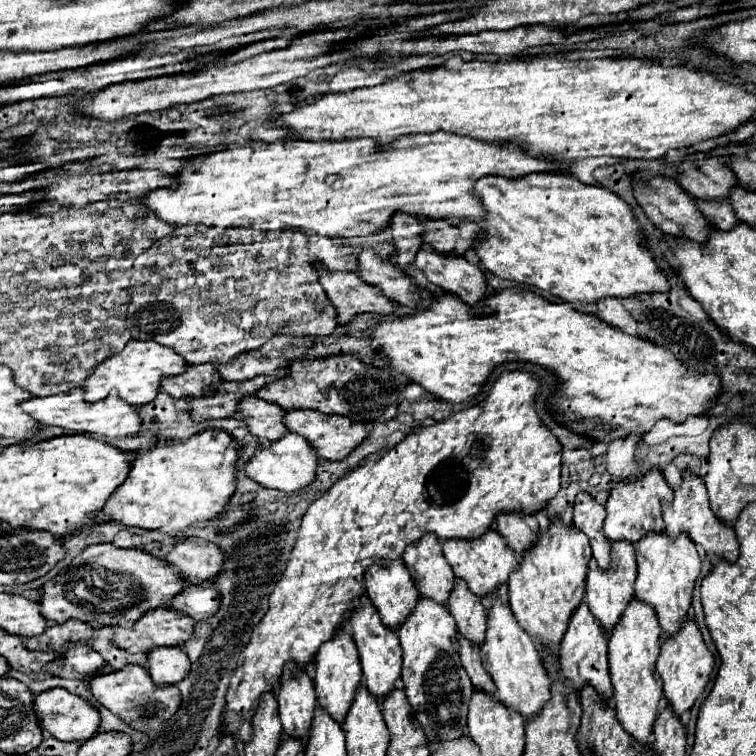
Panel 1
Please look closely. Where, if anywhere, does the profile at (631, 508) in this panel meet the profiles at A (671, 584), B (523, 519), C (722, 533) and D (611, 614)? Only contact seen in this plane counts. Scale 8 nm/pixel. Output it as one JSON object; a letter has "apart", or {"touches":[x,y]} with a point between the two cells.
{"A":{"touches":[648,532]},"B":"apart","C":{"touches":[661,510]},"D":{"touches":[623,539]}}

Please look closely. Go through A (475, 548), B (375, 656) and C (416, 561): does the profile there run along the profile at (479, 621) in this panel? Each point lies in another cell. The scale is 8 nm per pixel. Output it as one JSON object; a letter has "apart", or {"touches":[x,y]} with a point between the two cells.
{"A":{"touches":[468,586]},"B":"apart","C":{"touches":[450,591]}}

